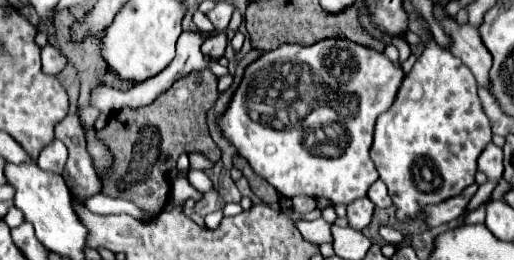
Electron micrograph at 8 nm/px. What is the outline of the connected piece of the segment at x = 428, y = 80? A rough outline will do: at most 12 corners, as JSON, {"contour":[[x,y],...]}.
{"contour":[[426,41],[370,149],[408,223],[456,197],[492,131],[474,75]]}

